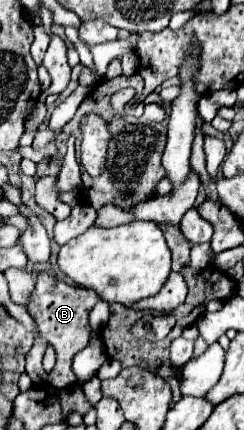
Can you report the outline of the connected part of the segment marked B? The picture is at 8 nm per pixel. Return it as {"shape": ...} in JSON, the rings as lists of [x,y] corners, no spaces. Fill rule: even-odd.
{"shape":[[[45,271],[39,273],[35,291],[33,291],[33,299],[27,305],[27,311],[37,321],[39,331],[41,331],[41,339],[37,339],[31,347],[31,351],[26,354],[26,372],[31,377],[33,384],[40,384],[48,377],[42,366],[47,345],[53,345],[55,353],[57,353],[57,365],[55,365],[57,367],[57,389],[63,389],[63,387],[75,383],[75,373],[71,371],[73,355],[79,353],[89,343],[89,335],[91,335],[89,311],[93,309],[93,305],[97,301],[99,301],[99,295],[95,295],[95,291],[91,291],[91,289],[67,285],[67,283],[51,277]],[[34,359],[37,359],[37,362],[34,362]]]}

